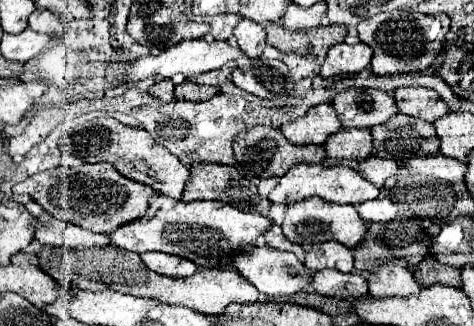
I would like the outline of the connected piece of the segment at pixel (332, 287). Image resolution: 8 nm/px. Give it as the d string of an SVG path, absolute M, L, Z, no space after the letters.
M322 270L312 274L312 290L330 298L364 298L368 296L368 280L362 274L342 274L338 270Z

